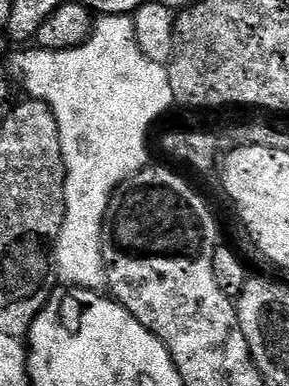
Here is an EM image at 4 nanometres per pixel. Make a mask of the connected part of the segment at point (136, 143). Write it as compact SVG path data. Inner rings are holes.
M102 16L94 24L93 33L74 49L45 50L33 47L30 53L17 57L17 69L30 98L45 101L59 123L61 146L65 156L65 222L59 231L55 250L55 272L66 286L78 289L106 288L105 260L101 254L101 235L105 228L109 203L113 194L149 161L149 125L153 125L175 102L171 95L169 70L159 63L151 63L139 51L135 39L132 16Z

